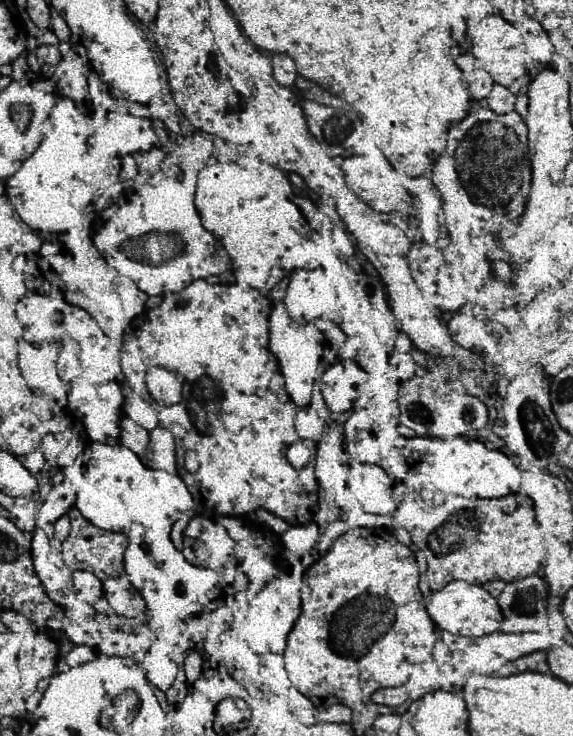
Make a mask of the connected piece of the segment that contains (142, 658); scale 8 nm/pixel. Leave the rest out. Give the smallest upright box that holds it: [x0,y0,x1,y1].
[137,638,177,690]

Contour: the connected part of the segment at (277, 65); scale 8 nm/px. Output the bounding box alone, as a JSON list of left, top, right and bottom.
[271,52,297,86]

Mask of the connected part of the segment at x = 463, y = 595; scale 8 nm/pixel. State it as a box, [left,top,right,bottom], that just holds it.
[425,580,499,638]

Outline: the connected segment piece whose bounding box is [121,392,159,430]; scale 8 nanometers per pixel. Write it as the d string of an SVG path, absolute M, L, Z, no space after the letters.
M127 392L123 406L121 406L121 412L123 412L123 416L127 416L129 420L133 420L135 424L139 424L145 430L153 430L159 426L157 414L137 394Z

